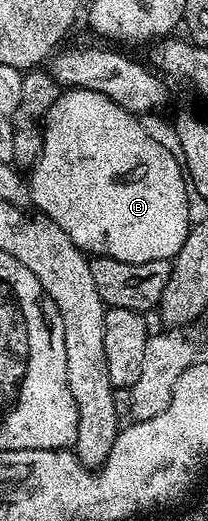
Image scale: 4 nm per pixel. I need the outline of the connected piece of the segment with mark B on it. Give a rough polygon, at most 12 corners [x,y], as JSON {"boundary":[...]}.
{"boundary":[[80,87],[41,121],[30,202],[88,256],[173,260],[185,168]]}

